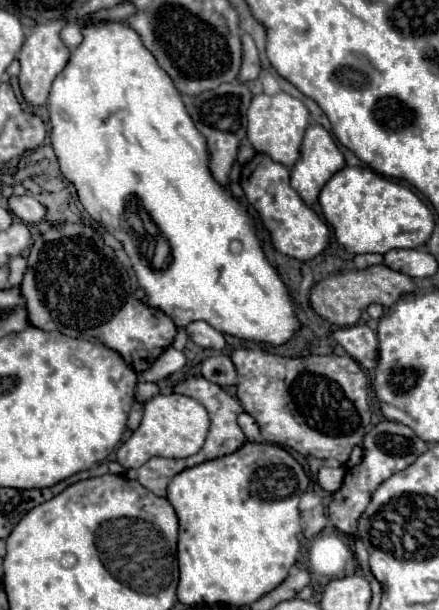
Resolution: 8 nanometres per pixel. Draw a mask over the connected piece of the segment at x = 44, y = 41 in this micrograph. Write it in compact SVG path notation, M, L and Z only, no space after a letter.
M52 19L46 23L36 23L30 29L30 35L26 37L26 41L18 53L18 61L22 65L20 89L22 89L22 95L26 97L26 101L30 101L32 105L44 105L46 103L54 77L64 69L64 65L70 57L70 49L60 39L60 31L64 29L64 25L66 25L64 19Z

